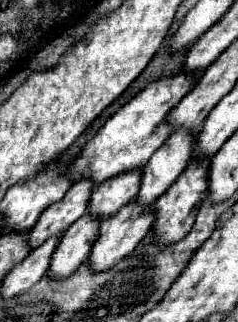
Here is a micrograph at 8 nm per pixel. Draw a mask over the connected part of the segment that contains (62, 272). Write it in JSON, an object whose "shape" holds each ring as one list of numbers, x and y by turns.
{"shape":[[88,213,70,225,52,255,50,273,54,279,66,279,70,273,74,273,74,269,78,269,78,265,88,259,90,249,98,239,98,225,100,219,90,217]]}

